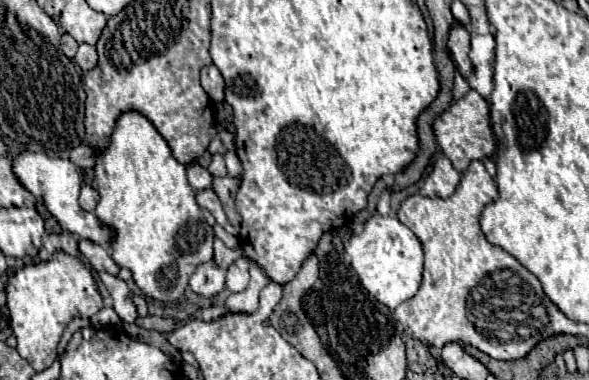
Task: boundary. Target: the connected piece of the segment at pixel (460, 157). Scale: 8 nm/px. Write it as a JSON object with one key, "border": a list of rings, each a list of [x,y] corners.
{"border":[[[470,90],[458,102],[452,102],[450,108],[446,108],[446,112],[442,112],[434,120],[434,136],[444,156],[452,162],[452,166],[458,172],[464,172],[472,160],[484,160],[494,152],[494,146],[496,146],[496,140],[490,128],[488,102],[478,92]]]}

